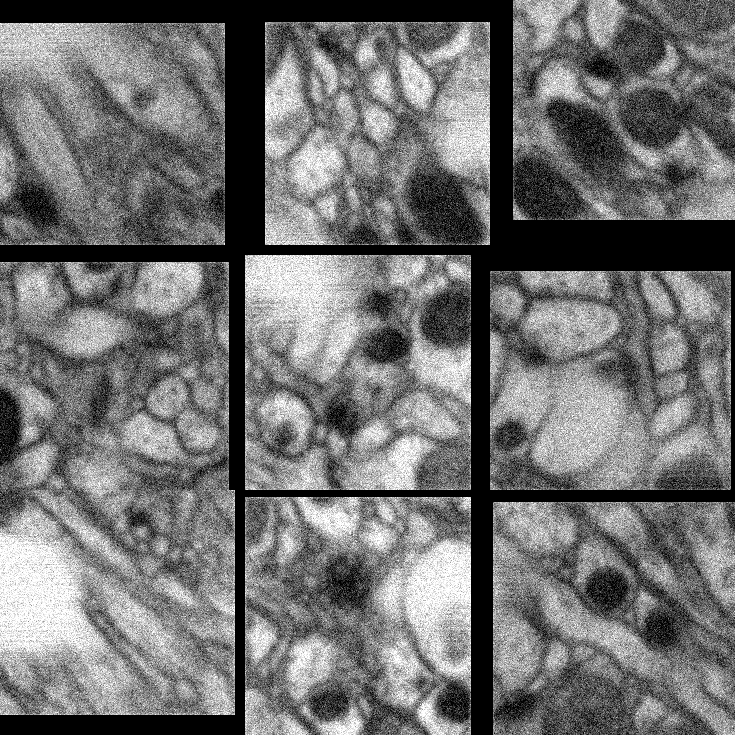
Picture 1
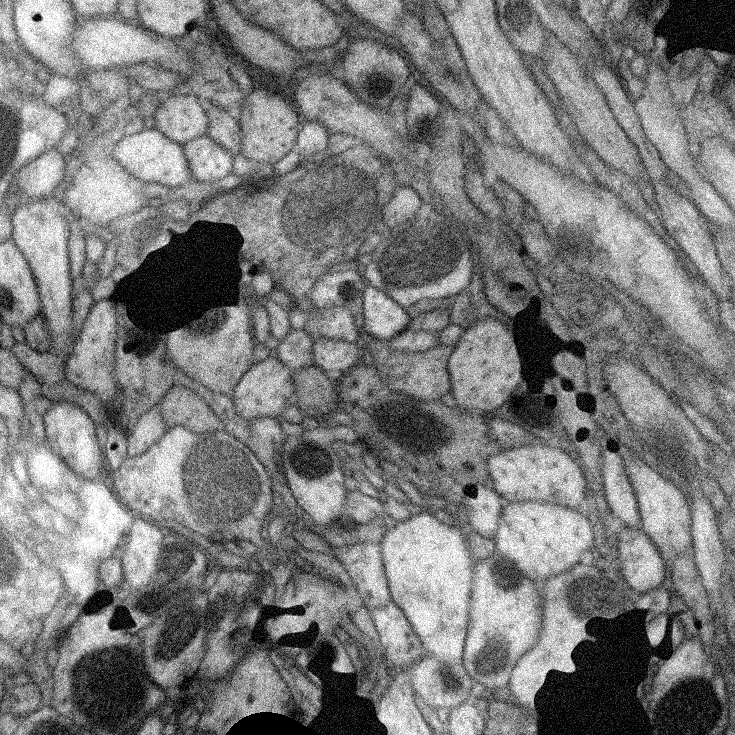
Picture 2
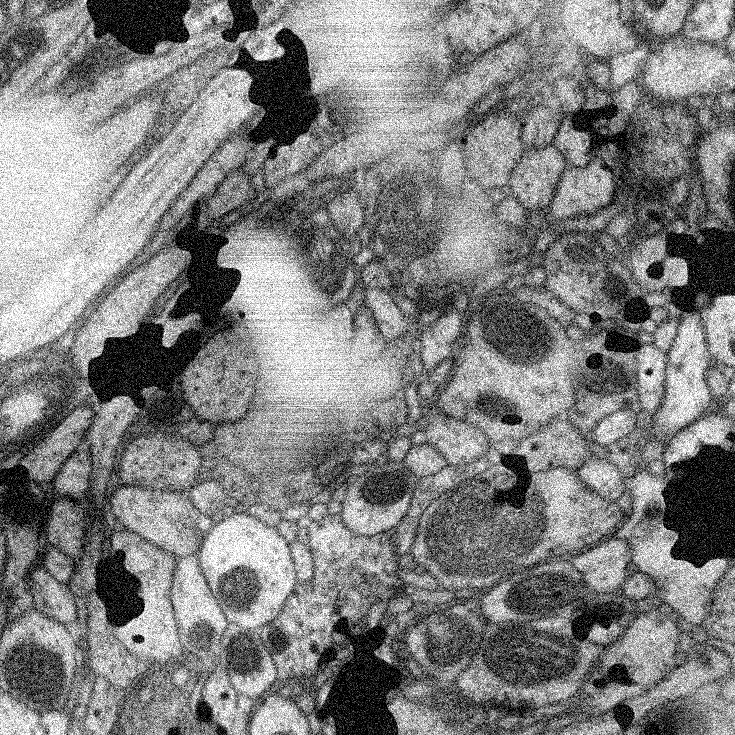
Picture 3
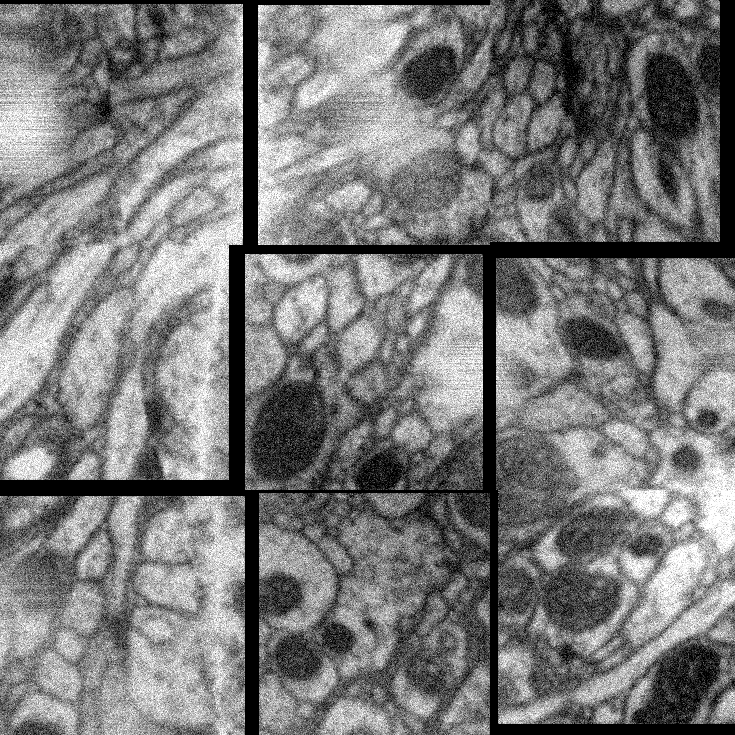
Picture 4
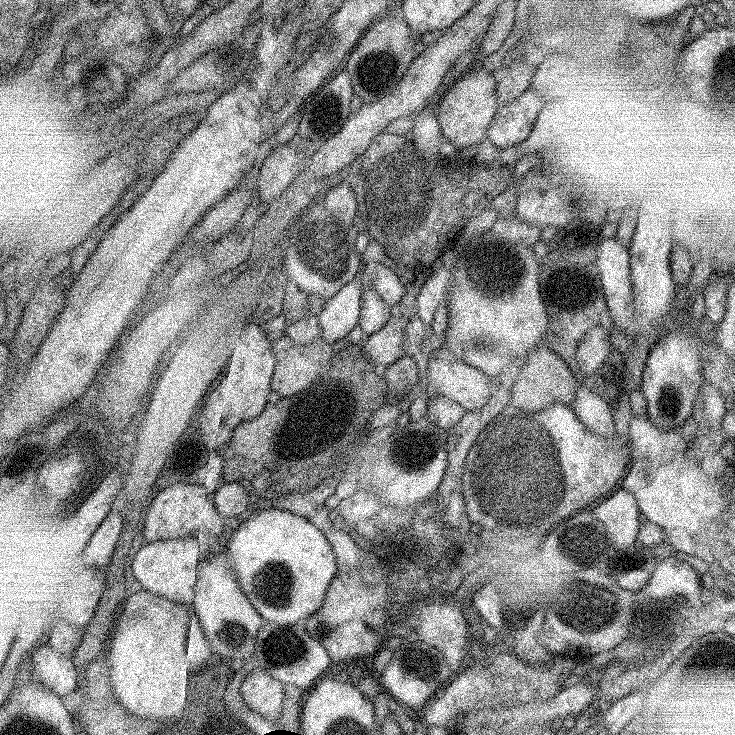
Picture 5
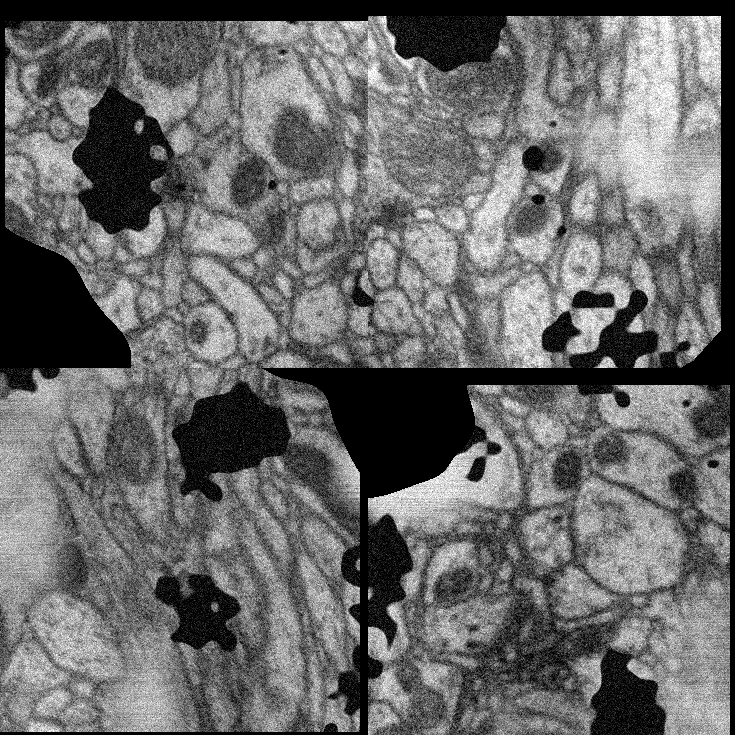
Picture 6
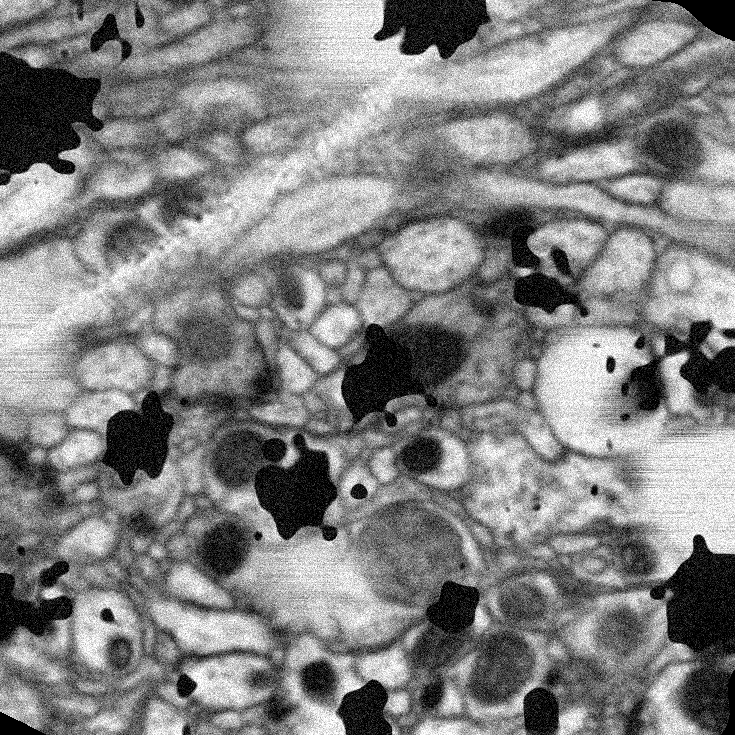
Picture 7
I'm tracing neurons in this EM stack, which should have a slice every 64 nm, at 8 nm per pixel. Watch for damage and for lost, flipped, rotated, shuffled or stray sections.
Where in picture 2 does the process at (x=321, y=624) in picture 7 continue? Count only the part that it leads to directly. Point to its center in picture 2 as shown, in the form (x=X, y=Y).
(x=151, y=426)

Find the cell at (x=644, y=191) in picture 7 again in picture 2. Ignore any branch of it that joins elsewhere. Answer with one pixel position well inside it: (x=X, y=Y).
(x=620, y=498)

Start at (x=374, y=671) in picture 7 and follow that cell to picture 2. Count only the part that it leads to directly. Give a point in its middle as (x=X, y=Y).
(x=143, y=546)

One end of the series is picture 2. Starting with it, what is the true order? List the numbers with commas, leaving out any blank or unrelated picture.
2, 6, 1, 5, 3, 4, 7

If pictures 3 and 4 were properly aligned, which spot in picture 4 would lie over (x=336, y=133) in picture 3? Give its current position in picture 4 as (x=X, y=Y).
(x=334, y=135)

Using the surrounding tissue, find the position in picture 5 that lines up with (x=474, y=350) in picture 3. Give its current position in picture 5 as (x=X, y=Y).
(x=460, y=293)

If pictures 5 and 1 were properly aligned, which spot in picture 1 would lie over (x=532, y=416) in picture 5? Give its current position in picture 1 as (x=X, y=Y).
(x=439, y=444)

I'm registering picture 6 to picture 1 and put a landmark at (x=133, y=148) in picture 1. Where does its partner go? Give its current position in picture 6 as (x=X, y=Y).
(x=176, y=531)

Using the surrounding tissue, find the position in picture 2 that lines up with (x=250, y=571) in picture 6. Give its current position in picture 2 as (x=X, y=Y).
(x=664, y=302)

